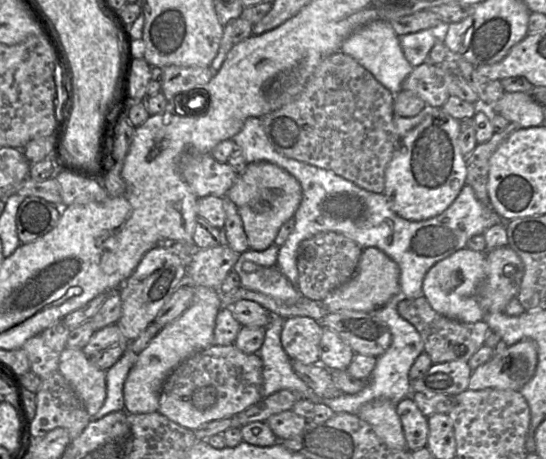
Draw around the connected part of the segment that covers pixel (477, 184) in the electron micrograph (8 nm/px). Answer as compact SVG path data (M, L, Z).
M510 122L503 131L495 132L487 142L478 143L466 158L466 183L473 188L476 197L485 206L489 206L487 183L490 157L498 146L518 128L521 127L517 123Z

